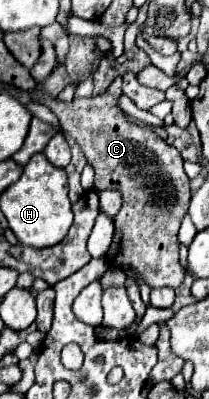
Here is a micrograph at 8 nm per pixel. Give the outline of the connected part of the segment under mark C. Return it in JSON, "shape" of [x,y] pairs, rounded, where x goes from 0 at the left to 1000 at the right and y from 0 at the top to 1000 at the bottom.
{"shape":[[[555,193],[488,238],[431,248],[373,243],[335,258],[287,258],[211,238],[201,228],[172,228],[163,243],[220,258],[258,278],[258,288],[287,298],[287,318],[383,363],[421,414],[459,434],[459,454],[450,454],[459,474],[478,479],[478,464],[507,464],[517,474],[555,474],[584,484],[584,524],[545,544],[545,599],[498,639],[517,669],[641,674],[718,724],[737,719],[842,724],[890,694],[890,679],[852,659],[852,574],[909,509],[909,449],[880,434],[880,398],[842,368],[804,363],[737,328],[660,318],[641,303],[612,303],[584,288],[584,278],[555,268],[555,248],[584,233],[574,218],[584,218],[584,193]]]}

